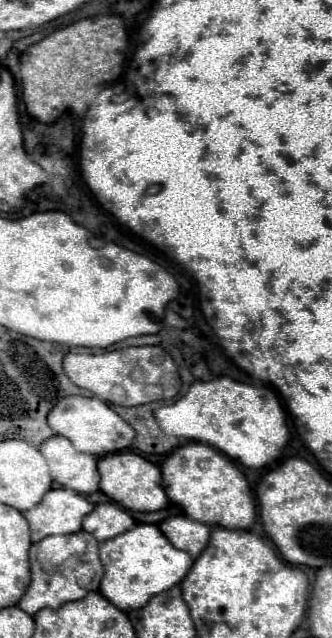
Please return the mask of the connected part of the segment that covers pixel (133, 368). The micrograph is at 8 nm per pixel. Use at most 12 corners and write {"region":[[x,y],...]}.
{"region":[[163,347],[67,353],[75,385],[123,407],[173,399]]}

